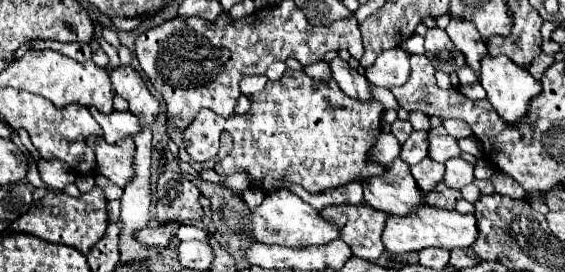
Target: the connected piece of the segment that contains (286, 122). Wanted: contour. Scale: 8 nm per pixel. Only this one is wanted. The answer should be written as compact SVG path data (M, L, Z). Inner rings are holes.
M287 69L279 81L267 81L263 91L251 95L251 101L251 109L243 113L245 117L239 115L229 119L217 119L217 123L221 123L221 127L233 135L233 151L215 165L215 171L219 175L227 177L233 173L247 173L251 177L251 187L261 189L265 195L271 195L277 191L275 181L297 183L309 193L323 193L327 189L347 185L355 179L367 181L383 173L385 167L369 161L367 157L381 133L383 105L379 101L355 101L347 97L339 89L339 85L335 85L335 79L317 83L303 71L293 69Z

